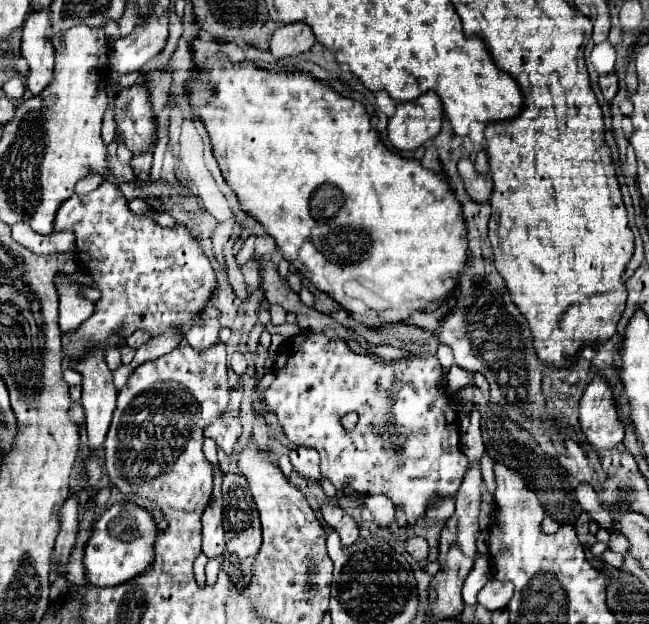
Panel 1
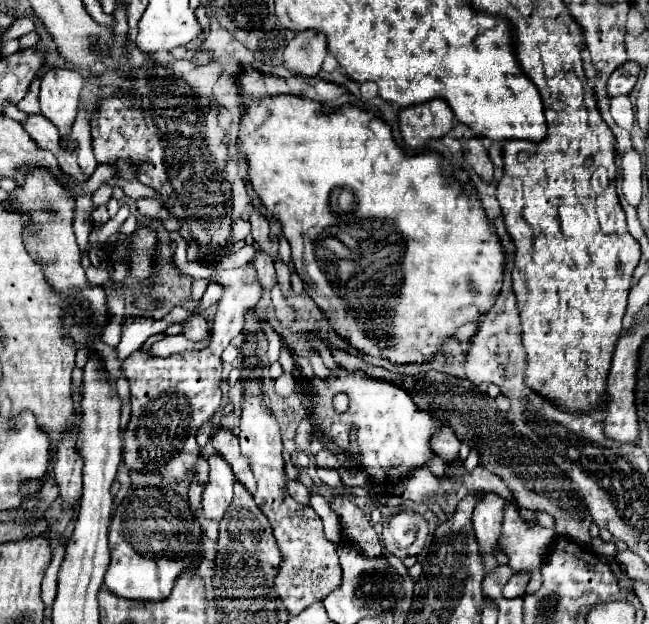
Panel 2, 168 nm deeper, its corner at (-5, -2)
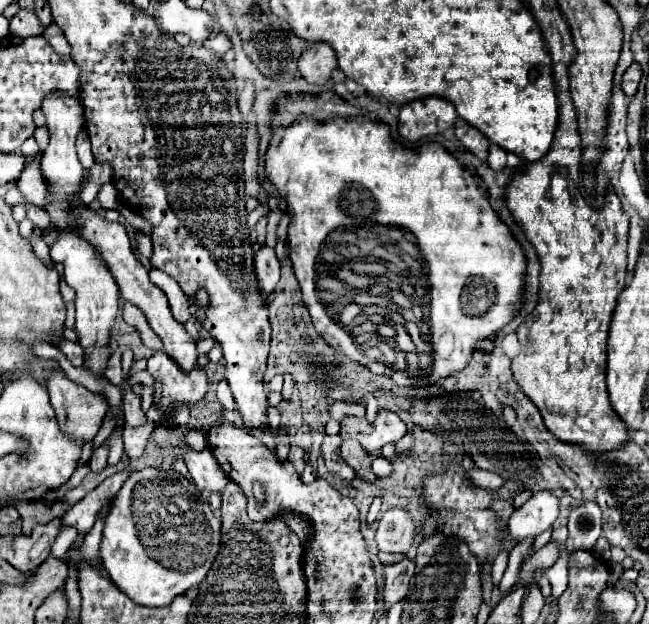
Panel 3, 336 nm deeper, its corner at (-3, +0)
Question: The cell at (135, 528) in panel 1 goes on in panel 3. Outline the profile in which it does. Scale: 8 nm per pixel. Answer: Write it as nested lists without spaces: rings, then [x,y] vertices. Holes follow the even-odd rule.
[[[144,468],[140,472],[132,472],[130,478],[124,482],[124,486],[120,488],[120,492],[112,498],[112,504],[110,504],[110,514],[106,518],[106,526],[104,526],[104,536],[102,536],[102,544],[100,544],[100,558],[102,558],[102,564],[110,576],[110,580],[136,604],[140,606],[148,606],[148,608],[158,608],[158,606],[168,606],[172,602],[174,596],[178,594],[184,594],[188,588],[200,584],[206,576],[206,572],[210,570],[212,562],[214,562],[214,556],[218,552],[218,546],[220,546],[220,514],[214,512],[210,508],[208,502],[202,500],[200,492],[196,490],[196,486],[186,480],[184,476],[180,476],[178,472],[172,470],[172,476],[166,474],[166,470],[156,470],[156,468]]]

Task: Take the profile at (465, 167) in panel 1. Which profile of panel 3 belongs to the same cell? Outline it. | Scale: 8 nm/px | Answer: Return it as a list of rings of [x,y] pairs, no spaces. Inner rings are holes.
[[[462,122],[456,126],[456,138],[474,154],[478,156],[482,162],[486,162],[488,158],[488,138],[484,138],[484,134],[480,134],[480,130],[476,130],[474,126]]]

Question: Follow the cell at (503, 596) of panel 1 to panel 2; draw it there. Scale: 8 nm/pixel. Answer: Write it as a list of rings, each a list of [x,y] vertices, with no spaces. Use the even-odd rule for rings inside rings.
[[[528,572],[512,574],[512,578],[502,588],[502,596],[504,598],[522,598],[526,594],[528,582],[530,582],[530,574]]]

